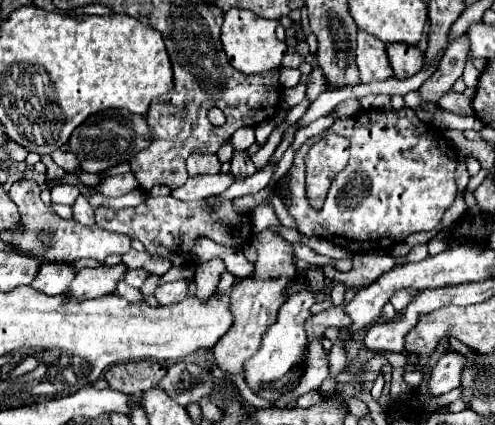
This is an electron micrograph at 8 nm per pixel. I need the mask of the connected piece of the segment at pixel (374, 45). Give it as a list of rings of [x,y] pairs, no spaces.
[[[358,31],[356,65],[360,71],[360,83],[386,81],[394,75],[386,55],[386,45],[364,31]]]

